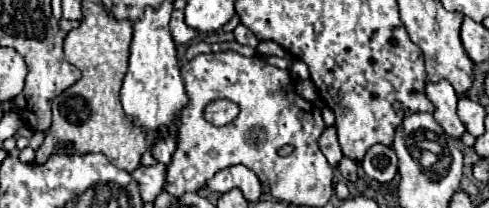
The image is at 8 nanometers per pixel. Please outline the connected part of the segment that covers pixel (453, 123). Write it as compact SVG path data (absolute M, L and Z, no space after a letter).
M428 81L426 95L434 105L434 119L442 125L442 129L448 135L452 135L454 139L460 139L464 133L464 125L456 113L458 95L456 95L454 87L448 81L438 81L438 83Z

